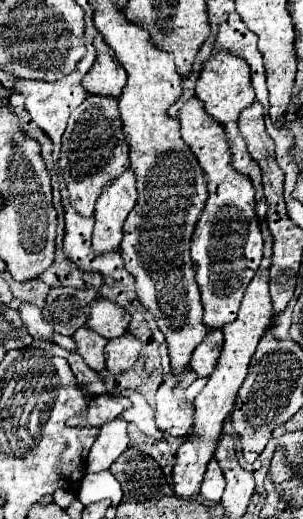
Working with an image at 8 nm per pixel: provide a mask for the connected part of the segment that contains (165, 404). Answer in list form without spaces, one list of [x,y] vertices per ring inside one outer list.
[[[193,371],[175,377],[169,375],[157,391],[157,427],[175,437],[193,435],[193,415],[195,405],[185,399],[185,389],[193,383],[197,375]]]

